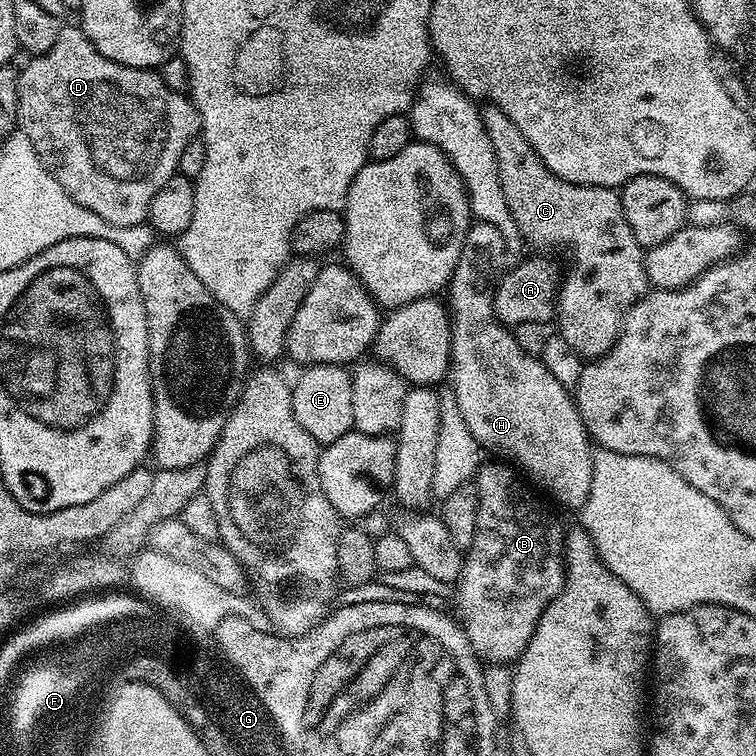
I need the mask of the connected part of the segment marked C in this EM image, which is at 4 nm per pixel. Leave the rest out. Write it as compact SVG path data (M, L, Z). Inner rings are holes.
M488 106L481 111L482 122L486 126L486 134L490 137L490 146L494 146L494 158L498 162L498 182L502 182L502 195L506 197L506 206L510 206L510 214L514 214L514 222L518 222L518 230L522 234L522 238L529 245L532 244L533 249L540 250L543 244L565 244L566 247L572 248L572 269L563 273L560 281L560 294L556 298L556 311L554 313L554 324L557 324L558 335L570 346L570 350L574 350L574 354L578 354L581 361L599 360L612 349L614 342L620 333L620 327L624 324L624 316L633 308L638 301L649 291L650 285L648 275L644 269L644 253L645 249L641 248L638 238L634 238L634 230L630 230L630 222L626 222L626 214L622 210L622 202L620 201L620 193L615 188L603 188L602 186L590 186L589 184L571 184L568 180L556 176L542 162L542 158L538 158L538 154L534 150L534 146L530 146L530 142L526 142L526 138L522 134L522 130L518 130L518 126L514 126L514 122L510 122L510 118L502 109L495 106Z

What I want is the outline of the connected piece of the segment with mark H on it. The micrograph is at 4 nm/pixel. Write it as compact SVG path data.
M473 223L446 289L446 296L452 299L450 387L458 402L458 410L462 410L462 418L466 418L466 426L470 426L470 434L474 434L485 453L493 452L496 455L493 457L515 466L537 489L545 488L562 507L580 510L586 498L590 498L590 482L594 482L594 444L584 429L584 420L578 414L569 385L558 382L539 356L526 354L511 331L494 314L494 294L506 268L504 259L506 253L502 234L489 224Z

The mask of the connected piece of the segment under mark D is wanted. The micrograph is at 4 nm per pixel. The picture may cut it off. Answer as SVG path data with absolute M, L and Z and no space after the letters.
M65 26L62 34L58 34L58 42L54 42L50 50L33 55L29 60L32 61L25 68L19 69L16 123L19 132L30 138L42 166L56 179L58 186L62 186L62 190L66 190L66 194L70 194L70 198L78 202L78 206L92 210L111 226L132 227L145 223L148 219L150 198L154 198L154 194L158 194L158 190L162 190L162 186L166 186L166 182L170 182L170 178L177 175L178 158L182 158L182 150L186 150L187 144L201 135L200 115L192 105L191 99L185 93L170 90L170 86L162 82L159 71L122 66L118 62L106 59L105 56L100 56L94 42L86 38L84 29L79 26Z

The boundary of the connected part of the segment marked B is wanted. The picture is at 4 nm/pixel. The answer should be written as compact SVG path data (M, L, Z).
M504 462L492 463L496 464L481 463L474 477L478 490L478 530L474 530L474 542L466 550L464 569L460 571L460 579L454 585L455 615L472 643L473 652L481 661L511 665L526 650L546 606L562 590L566 571L566 528L556 521L555 514L535 496L537 493L521 479L515 467Z

